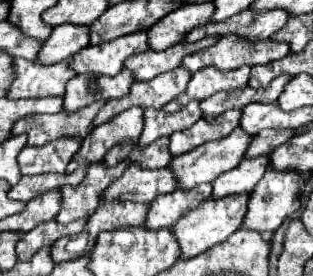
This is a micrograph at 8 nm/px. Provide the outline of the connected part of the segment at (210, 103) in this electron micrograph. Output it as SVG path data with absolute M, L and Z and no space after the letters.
M219 92L219 94L203 100L203 102L201 102L203 118L205 118L205 120L215 120L215 118L225 110L225 98L227 98L227 94L225 94L225 92Z

